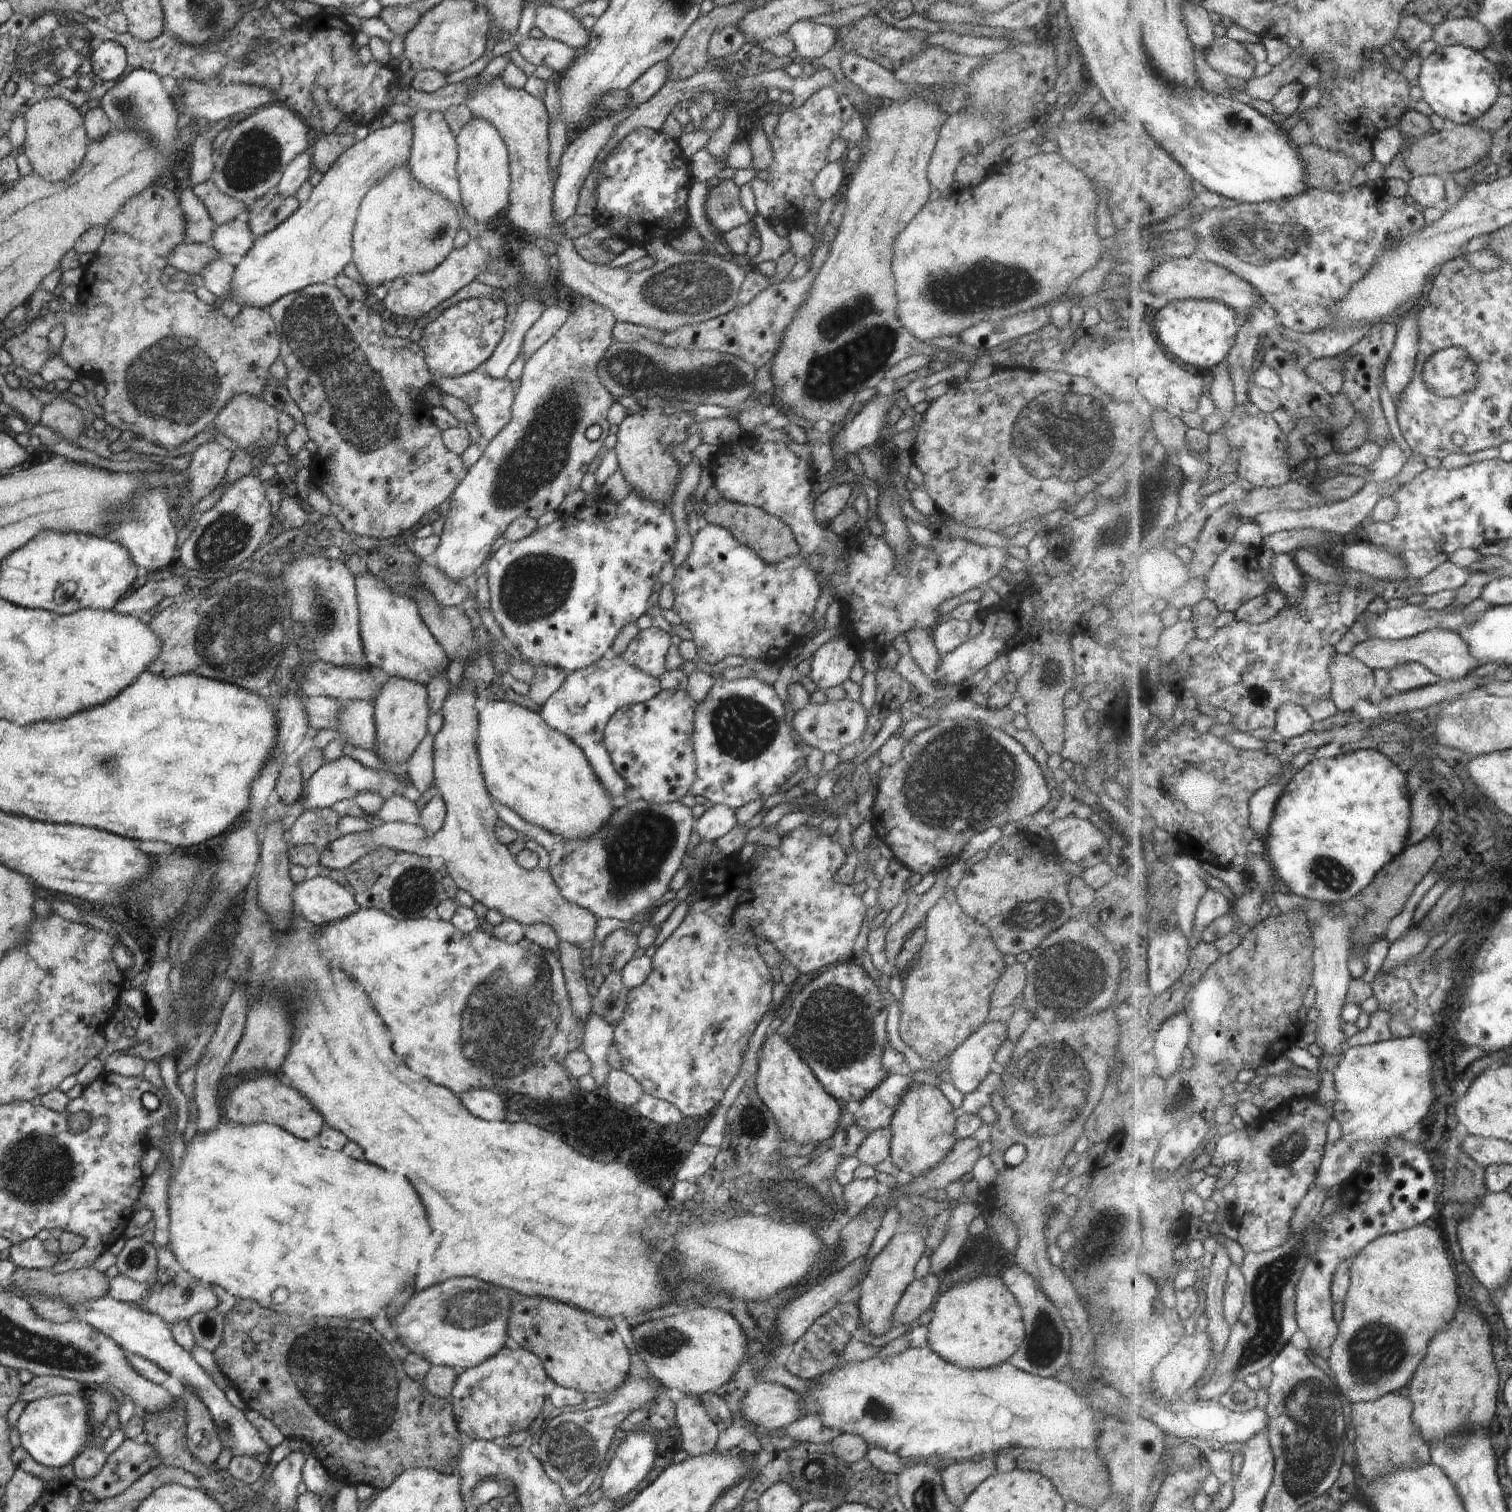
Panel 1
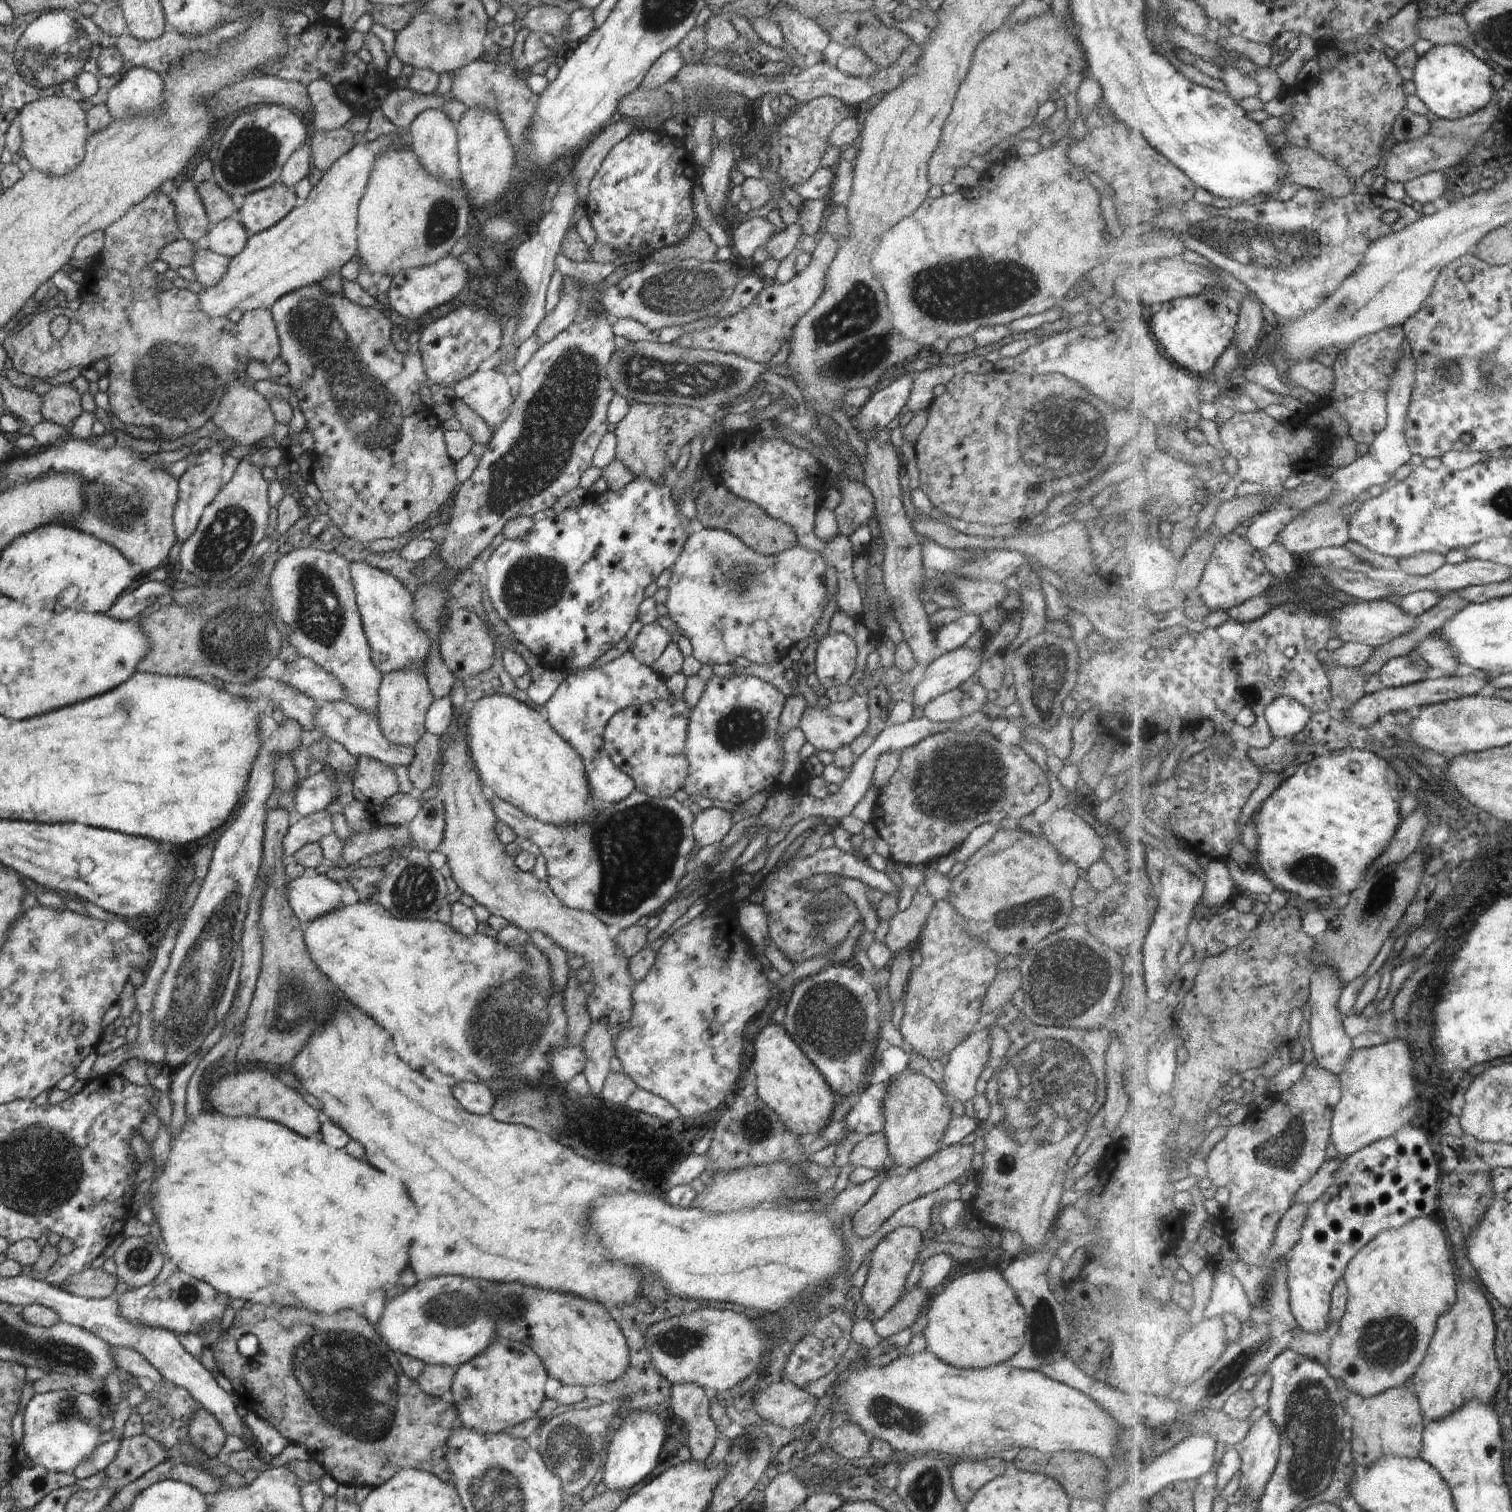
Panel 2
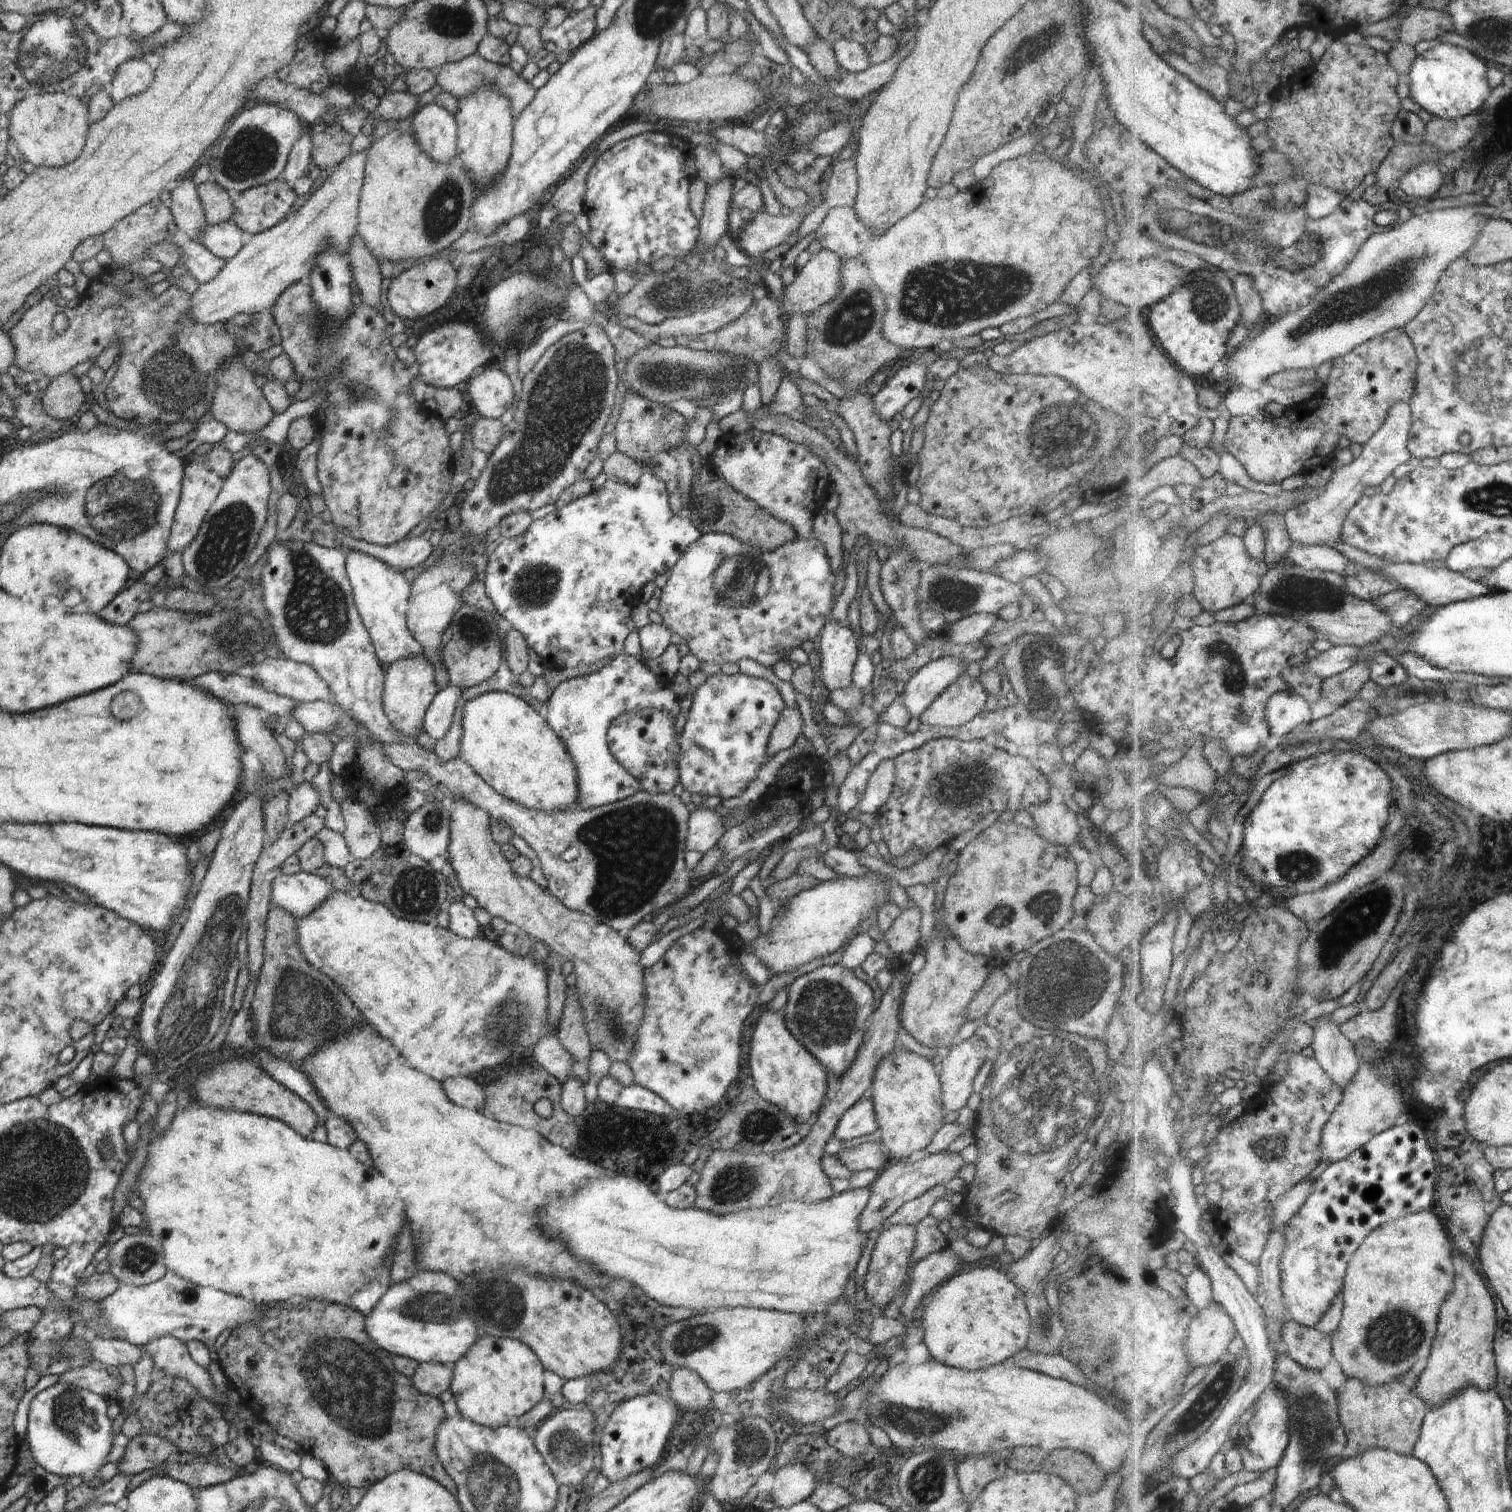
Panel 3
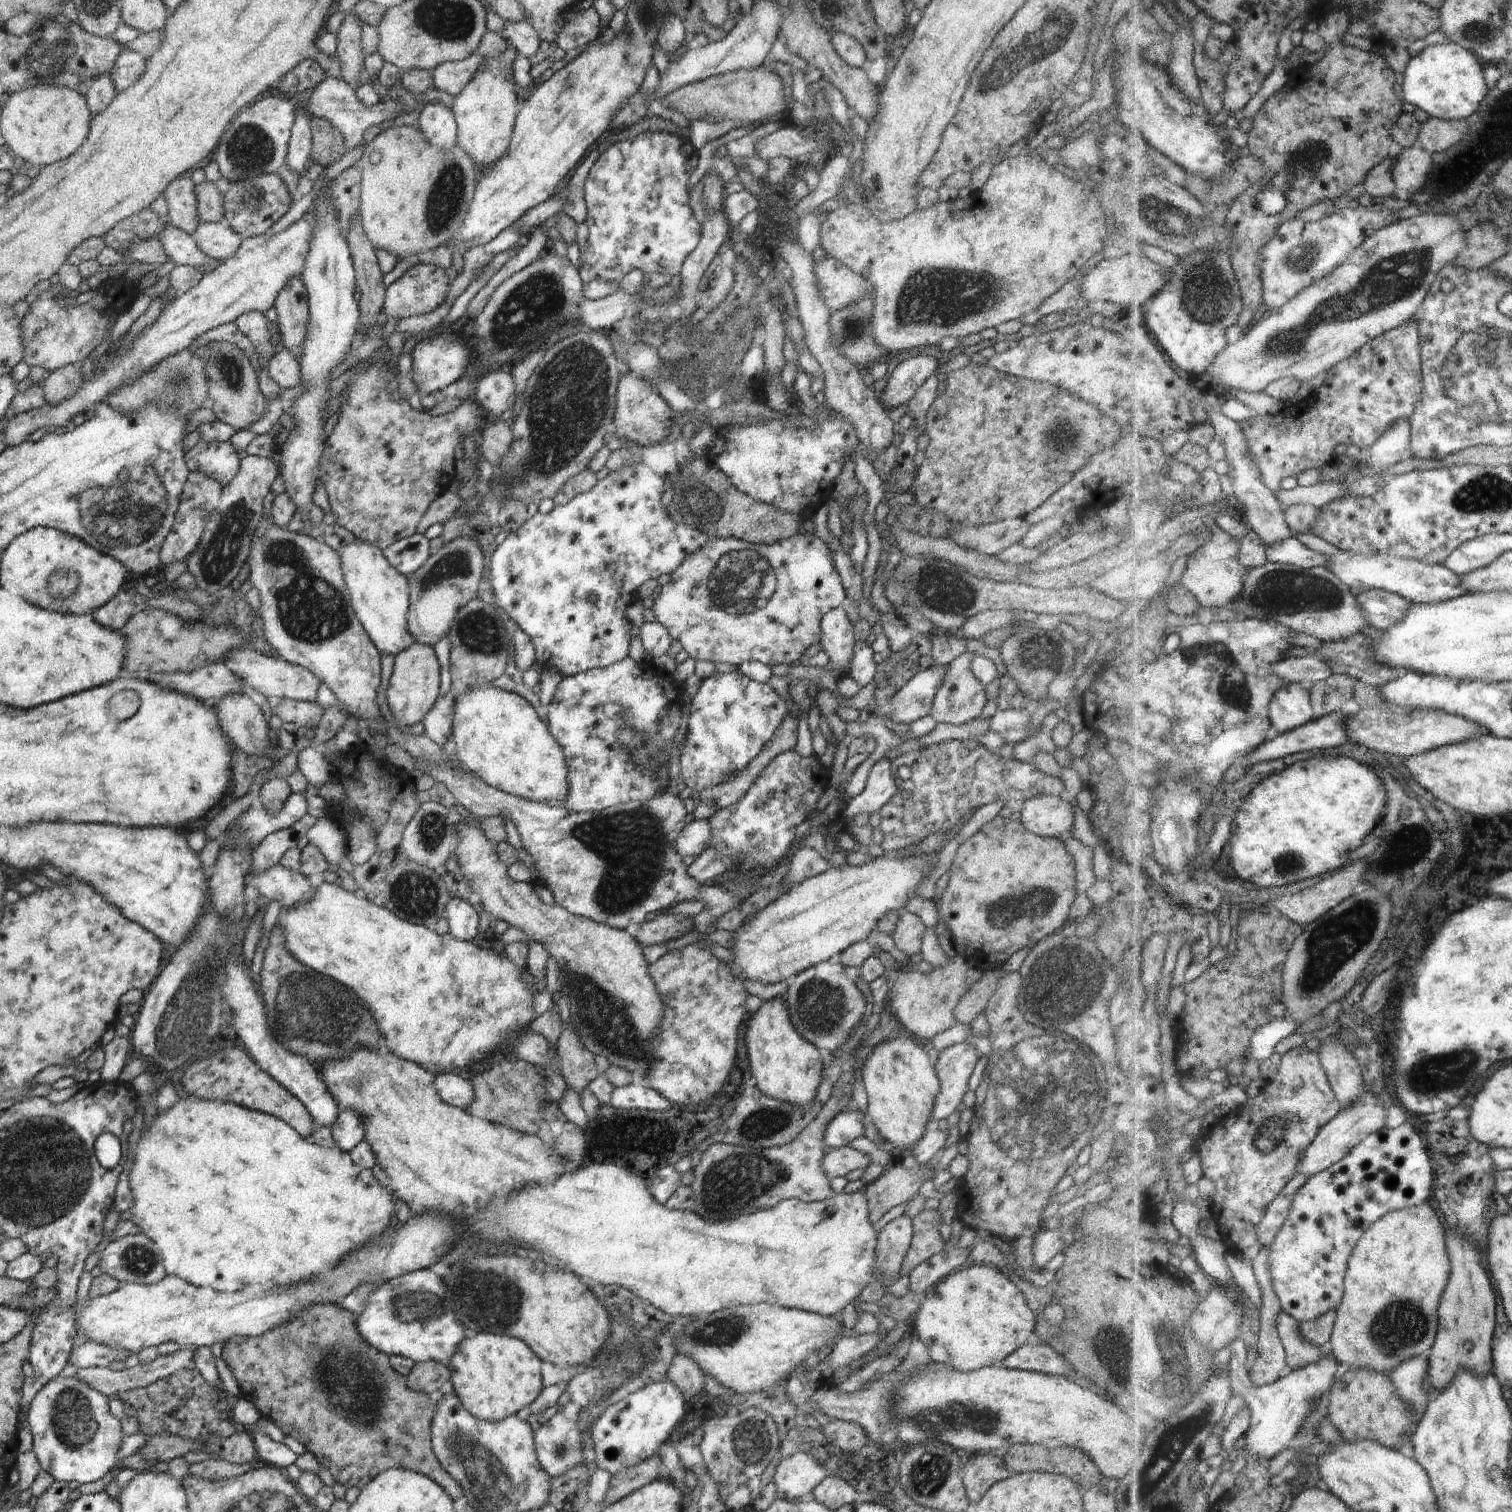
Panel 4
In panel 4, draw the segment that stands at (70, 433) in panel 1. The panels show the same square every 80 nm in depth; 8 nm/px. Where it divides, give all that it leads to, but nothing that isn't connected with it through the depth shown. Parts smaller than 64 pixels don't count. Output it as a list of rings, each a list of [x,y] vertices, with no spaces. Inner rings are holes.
[[[81,364],[68,365],[49,373],[45,380],[45,400],[57,405],[75,395],[83,384]]]

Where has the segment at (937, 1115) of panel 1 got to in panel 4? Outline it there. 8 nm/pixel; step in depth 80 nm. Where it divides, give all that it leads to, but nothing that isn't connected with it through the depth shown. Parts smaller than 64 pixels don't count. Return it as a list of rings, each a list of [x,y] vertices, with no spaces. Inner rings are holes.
[[[899,1035],[876,1044],[862,1066],[862,1083],[868,1096],[867,1116],[892,1144],[891,1153],[896,1157],[909,1152],[924,1136],[932,1116],[932,1104],[940,1092],[940,1082],[931,1062],[933,1054],[930,1047]]]

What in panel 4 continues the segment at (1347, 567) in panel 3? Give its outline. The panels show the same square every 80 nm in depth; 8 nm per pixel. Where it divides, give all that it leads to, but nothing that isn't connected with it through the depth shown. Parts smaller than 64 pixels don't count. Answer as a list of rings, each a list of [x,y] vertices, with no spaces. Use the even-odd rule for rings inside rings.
[[[1288,538],[1284,542],[1266,546],[1266,552],[1268,552],[1268,560],[1272,563],[1294,565],[1304,569],[1325,568],[1330,566],[1330,558],[1332,558],[1328,554],[1308,548],[1298,538]]]

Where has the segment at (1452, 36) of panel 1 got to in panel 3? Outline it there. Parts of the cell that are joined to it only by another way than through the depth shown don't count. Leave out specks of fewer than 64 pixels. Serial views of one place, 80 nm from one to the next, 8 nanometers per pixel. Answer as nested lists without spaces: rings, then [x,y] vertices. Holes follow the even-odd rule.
[[[1420,6],[1411,10],[1403,20],[1401,42],[1416,46],[1422,40],[1436,40],[1454,30],[1454,19],[1448,11]]]

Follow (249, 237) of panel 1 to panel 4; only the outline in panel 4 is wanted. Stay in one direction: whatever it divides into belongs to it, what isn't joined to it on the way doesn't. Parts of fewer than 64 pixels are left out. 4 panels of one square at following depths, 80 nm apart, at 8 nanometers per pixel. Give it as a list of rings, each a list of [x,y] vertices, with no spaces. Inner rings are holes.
[[[226,220],[200,224],[191,236],[197,248],[200,248],[206,256],[222,262],[237,254],[244,239],[231,230]]]

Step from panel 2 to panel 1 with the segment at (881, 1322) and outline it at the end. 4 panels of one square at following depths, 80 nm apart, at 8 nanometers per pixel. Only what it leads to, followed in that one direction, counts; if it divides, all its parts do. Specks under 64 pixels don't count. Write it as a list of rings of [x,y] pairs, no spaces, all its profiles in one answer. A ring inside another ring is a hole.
[[[929,1274],[921,1279],[914,1279],[906,1287],[896,1307],[893,1326],[913,1325],[924,1312],[934,1306],[943,1288],[940,1276]]]

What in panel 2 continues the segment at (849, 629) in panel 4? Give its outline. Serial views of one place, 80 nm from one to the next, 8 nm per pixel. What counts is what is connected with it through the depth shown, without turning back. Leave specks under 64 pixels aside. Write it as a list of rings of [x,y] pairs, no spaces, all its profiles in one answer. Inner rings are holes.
[[[846,633],[822,637],[816,649],[813,673],[826,690],[839,684],[848,684],[856,671],[856,653],[855,642]]]

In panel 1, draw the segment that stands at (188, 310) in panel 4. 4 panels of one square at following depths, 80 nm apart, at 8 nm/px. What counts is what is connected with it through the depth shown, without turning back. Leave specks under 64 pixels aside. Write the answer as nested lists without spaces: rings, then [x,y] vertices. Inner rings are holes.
[[[396,121],[388,127],[370,132],[366,138],[356,141],[324,173],[322,180],[312,189],[309,199],[296,209],[283,223],[272,232],[265,234],[262,240],[255,240],[252,248],[242,261],[235,266],[231,293],[234,300],[242,306],[268,308],[284,295],[301,291],[308,285],[332,283],[344,266],[352,261],[353,230],[358,209],[366,193],[379,183],[392,169],[403,167],[409,160],[413,143],[413,126],[410,121]]]

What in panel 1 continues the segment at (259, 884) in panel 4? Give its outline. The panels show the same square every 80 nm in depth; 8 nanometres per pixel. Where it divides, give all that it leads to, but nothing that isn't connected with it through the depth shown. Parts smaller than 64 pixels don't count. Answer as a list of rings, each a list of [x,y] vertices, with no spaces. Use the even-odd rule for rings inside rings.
[[[319,876],[298,885],[293,906],[298,915],[318,927],[346,918],[360,908],[349,887]]]

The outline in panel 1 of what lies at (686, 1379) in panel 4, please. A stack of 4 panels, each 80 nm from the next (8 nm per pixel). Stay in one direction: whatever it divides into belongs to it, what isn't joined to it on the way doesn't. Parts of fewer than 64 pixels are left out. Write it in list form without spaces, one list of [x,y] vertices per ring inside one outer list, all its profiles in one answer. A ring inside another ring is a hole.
[[[684,1395],[675,1403],[675,1424],[680,1430],[681,1448],[686,1451],[687,1456],[695,1457],[716,1450],[721,1430],[708,1418],[699,1396]]]

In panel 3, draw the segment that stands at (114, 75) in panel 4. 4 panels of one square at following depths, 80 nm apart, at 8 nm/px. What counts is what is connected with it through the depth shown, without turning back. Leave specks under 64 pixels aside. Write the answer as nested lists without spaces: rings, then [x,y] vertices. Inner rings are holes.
[[[130,59],[122,63],[107,87],[113,106],[128,97],[143,93],[150,88],[154,77],[154,71],[142,59]]]

